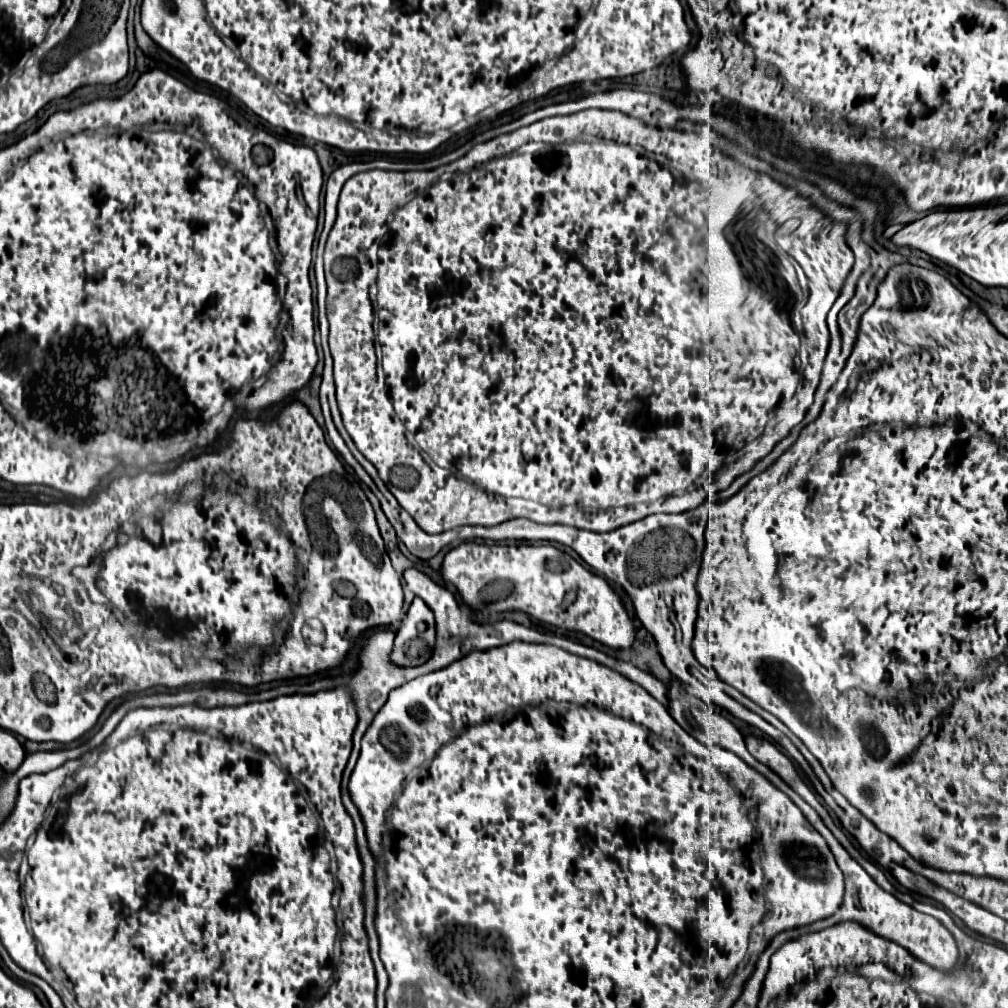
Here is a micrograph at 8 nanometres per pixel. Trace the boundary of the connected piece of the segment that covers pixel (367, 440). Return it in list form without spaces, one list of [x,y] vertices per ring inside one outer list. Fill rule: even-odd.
[[[584,110],[580,114],[544,118],[532,126],[479,143],[460,160],[428,170],[432,174],[370,170],[352,176],[344,184],[338,202],[338,216],[328,234],[324,252],[328,284],[326,316],[330,324],[328,344],[334,360],[336,398],[344,426],[354,444],[376,466],[380,476],[386,478],[384,482],[388,490],[424,532],[440,534],[458,526],[496,526],[512,518],[528,518],[538,524],[566,524],[590,532],[610,532],[642,520],[648,514],[688,512],[700,506],[710,494],[724,490],[736,478],[716,474],[730,454],[736,454],[748,442],[762,436],[762,440],[758,440],[760,444],[754,444],[754,452],[744,452],[740,474],[748,472],[794,424],[804,418],[812,404],[818,376],[810,378],[804,374],[800,386],[803,378],[801,360],[800,366],[792,366],[792,362],[776,362],[776,358],[760,358],[760,354],[732,354],[732,350],[728,350],[728,338],[716,338],[716,330],[712,330],[712,314],[708,314],[704,294],[700,292],[700,298],[692,302],[692,282],[688,282],[688,234],[682,234],[684,200],[678,194],[678,188],[672,188],[672,184],[682,182],[682,178],[676,170],[650,158],[648,152],[684,162],[686,142],[694,140],[694,132],[648,126],[622,112]],[[378,242],[378,273],[376,282],[370,285],[376,276],[376,262],[366,256],[366,250],[374,248],[374,244],[378,246]],[[377,310],[378,338],[372,332],[372,320],[376,319]],[[400,338],[402,362],[398,370],[392,368],[386,372],[386,392],[376,380],[375,348],[384,350],[388,342],[400,342]],[[784,402],[790,406],[784,410],[784,420],[776,420],[776,415],[772,418],[776,406],[782,410]],[[510,498],[528,498],[542,506],[530,506],[530,510],[524,510],[520,506],[510,506]]]

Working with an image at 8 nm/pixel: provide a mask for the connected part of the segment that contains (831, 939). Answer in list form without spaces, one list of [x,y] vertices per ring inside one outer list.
[[[842,922],[840,926],[832,926],[832,928],[816,932],[816,934],[804,934],[804,938],[786,942],[772,956],[770,972],[768,972],[768,976],[764,980],[764,988],[762,988],[762,1002],[772,1002],[774,998],[788,994],[794,984],[814,978],[816,972],[820,972],[824,968],[852,970],[852,968],[864,966],[868,962],[886,964],[896,974],[908,974],[912,968],[912,956],[902,946],[886,942],[884,938],[872,934],[870,930],[856,926],[856,922]]]

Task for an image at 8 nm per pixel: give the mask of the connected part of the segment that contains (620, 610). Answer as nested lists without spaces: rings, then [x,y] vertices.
[[[464,542],[446,554],[442,576],[458,588],[460,596],[474,610],[524,610],[542,622],[584,632],[610,648],[628,648],[636,638],[622,600],[608,582],[550,544],[486,546]]]

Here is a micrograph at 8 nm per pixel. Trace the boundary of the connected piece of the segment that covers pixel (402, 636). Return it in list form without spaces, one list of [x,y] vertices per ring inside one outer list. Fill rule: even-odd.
[[[416,596],[400,630],[396,632],[392,662],[398,666],[420,666],[434,650],[436,624],[432,610]]]

